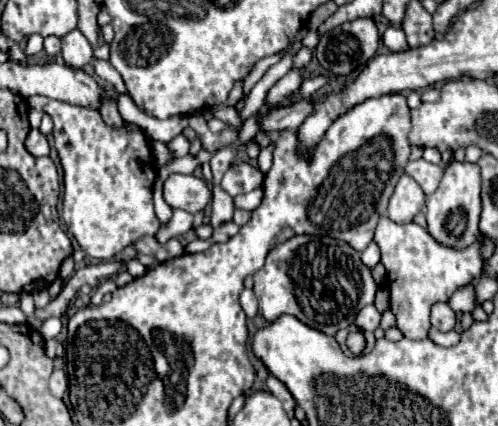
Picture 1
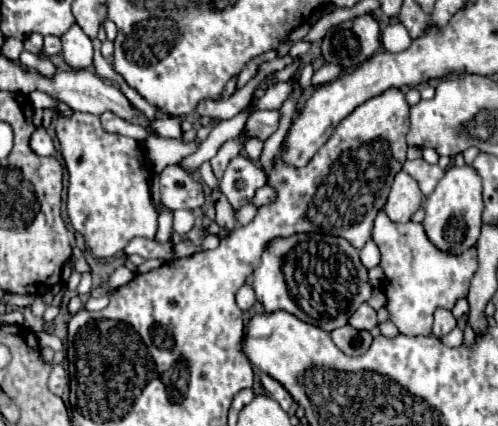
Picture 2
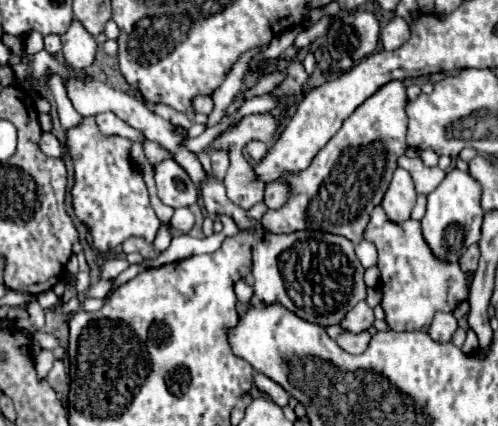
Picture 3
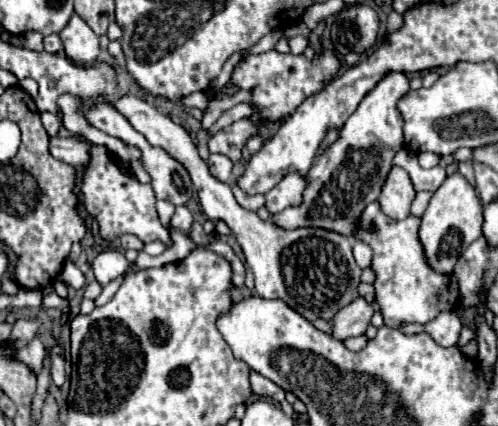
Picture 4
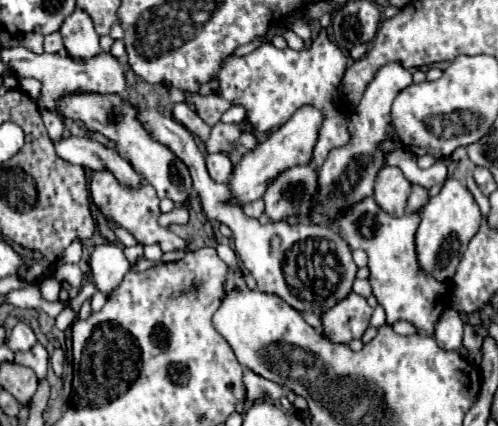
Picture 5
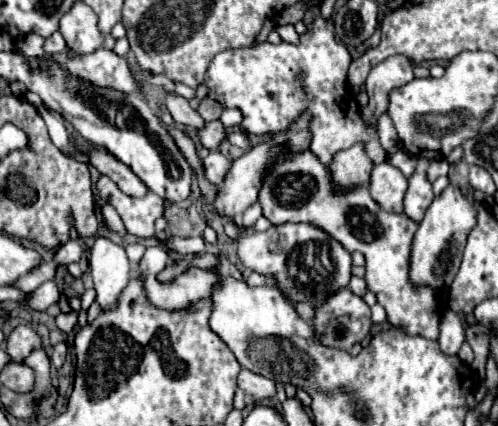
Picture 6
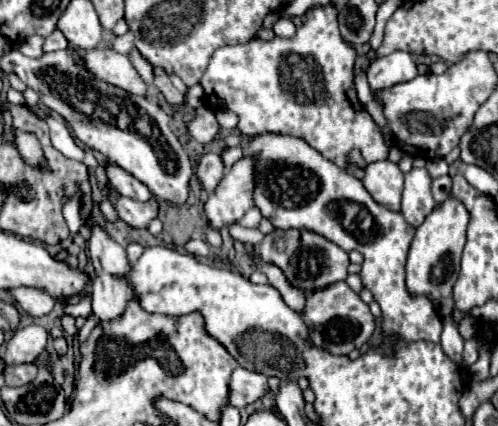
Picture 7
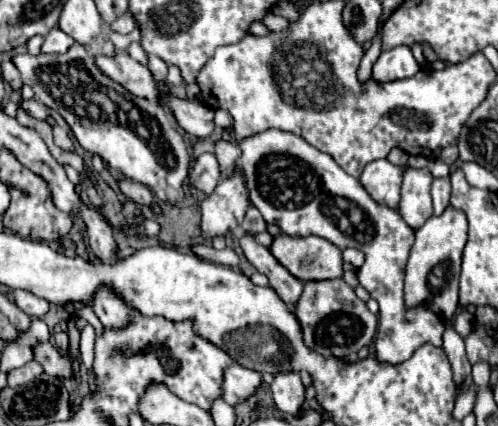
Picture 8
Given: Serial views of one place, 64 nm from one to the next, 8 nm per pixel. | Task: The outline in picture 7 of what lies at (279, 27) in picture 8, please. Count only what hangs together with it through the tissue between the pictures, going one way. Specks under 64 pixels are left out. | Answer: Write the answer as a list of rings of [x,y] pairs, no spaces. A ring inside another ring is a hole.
[[[280,18],[280,20],[274,22],[274,32],[276,32],[276,36],[292,38],[292,36],[296,34],[296,26],[292,24],[292,20],[284,20],[284,18]]]

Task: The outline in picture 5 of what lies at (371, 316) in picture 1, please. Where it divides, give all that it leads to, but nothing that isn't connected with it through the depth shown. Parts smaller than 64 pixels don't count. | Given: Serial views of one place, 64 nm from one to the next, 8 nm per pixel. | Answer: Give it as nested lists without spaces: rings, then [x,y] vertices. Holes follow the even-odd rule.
[[[352,292],[348,298],[336,304],[332,312],[326,312],[322,316],[324,336],[340,344],[350,342],[352,338],[362,338],[370,324],[370,316],[372,308],[368,306],[366,298]]]

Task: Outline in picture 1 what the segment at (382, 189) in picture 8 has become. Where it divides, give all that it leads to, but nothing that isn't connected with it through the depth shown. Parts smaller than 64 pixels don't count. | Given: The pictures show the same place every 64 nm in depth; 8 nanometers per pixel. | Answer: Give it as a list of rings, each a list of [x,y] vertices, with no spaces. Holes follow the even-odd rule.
[[[402,174],[388,204],[388,218],[398,224],[408,224],[422,208],[424,208],[422,188],[408,174]]]

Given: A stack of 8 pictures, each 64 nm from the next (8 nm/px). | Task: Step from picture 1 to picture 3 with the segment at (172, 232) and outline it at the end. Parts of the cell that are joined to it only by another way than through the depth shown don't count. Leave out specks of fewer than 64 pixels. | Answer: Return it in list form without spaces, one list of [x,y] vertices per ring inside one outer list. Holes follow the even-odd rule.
[[[176,208],[172,216],[172,228],[182,234],[188,234],[192,226],[194,226],[194,214],[188,208]]]

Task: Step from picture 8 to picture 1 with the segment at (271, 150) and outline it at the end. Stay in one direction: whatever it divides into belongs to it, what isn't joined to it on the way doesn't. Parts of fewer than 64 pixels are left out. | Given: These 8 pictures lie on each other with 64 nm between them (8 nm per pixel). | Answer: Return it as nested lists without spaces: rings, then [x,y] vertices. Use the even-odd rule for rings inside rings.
[[[256,188],[256,190],[252,190],[252,192],[238,194],[238,196],[234,198],[234,206],[240,208],[240,210],[248,210],[248,212],[252,212],[252,210],[260,204],[260,200],[262,200],[262,190]],[[382,216],[374,234],[374,242],[382,250],[382,264],[390,274],[390,310],[396,316],[396,326],[410,340],[424,340],[430,328],[430,308],[436,302],[448,302],[452,292],[476,278],[482,270],[480,242],[462,250],[436,242],[426,228],[416,222],[396,224]]]

